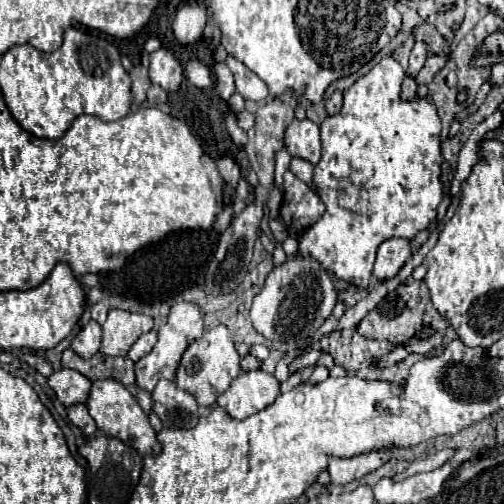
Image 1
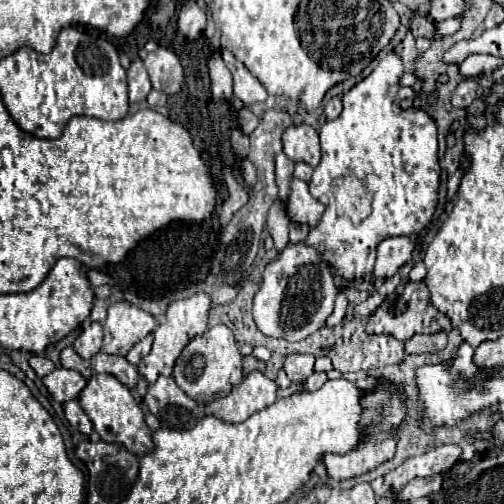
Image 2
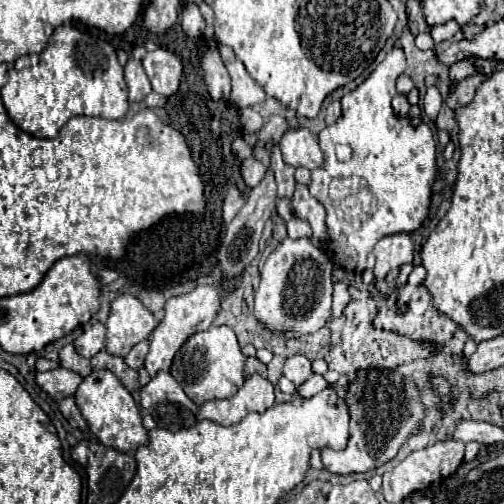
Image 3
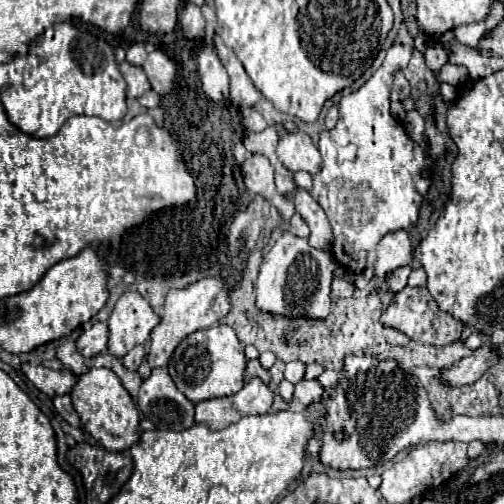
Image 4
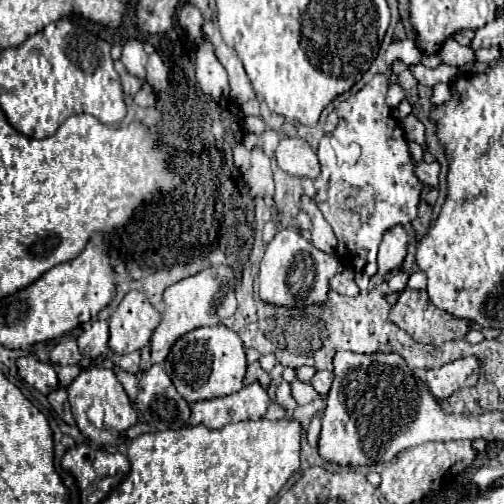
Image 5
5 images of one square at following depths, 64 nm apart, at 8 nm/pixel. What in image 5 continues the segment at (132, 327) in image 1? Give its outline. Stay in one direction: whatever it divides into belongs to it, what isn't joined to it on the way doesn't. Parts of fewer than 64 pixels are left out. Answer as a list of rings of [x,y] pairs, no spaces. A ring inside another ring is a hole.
[[[128,292],[110,316],[110,350],[116,354],[142,350],[150,344],[152,332],[160,320],[162,316],[142,292]]]

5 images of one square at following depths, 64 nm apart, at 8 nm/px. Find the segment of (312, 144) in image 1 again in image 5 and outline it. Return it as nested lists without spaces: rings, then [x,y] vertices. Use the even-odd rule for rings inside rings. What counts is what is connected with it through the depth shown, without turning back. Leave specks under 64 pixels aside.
[[[282,138],[276,148],[278,168],[296,178],[316,180],[320,176],[320,164],[314,150],[306,140],[300,138]]]

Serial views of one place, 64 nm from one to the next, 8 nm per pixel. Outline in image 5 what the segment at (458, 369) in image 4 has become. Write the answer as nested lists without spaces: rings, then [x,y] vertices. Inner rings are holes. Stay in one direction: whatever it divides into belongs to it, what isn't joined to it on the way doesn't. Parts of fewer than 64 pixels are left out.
[[[462,358],[440,368],[430,368],[424,374],[424,382],[436,400],[448,400],[456,390],[474,386],[478,380],[480,364],[476,358]]]

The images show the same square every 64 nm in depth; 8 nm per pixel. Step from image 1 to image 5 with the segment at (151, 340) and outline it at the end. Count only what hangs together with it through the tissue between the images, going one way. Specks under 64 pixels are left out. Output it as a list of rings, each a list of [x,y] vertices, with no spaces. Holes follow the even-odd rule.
[[[130,352],[130,354],[122,354],[120,360],[118,360],[118,368],[128,372],[128,374],[138,374],[140,368],[140,352]]]

